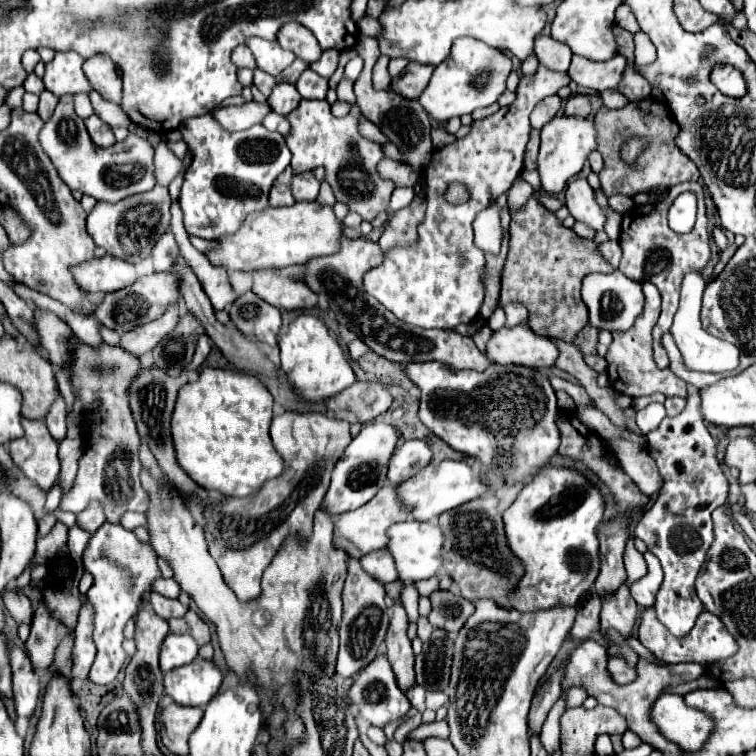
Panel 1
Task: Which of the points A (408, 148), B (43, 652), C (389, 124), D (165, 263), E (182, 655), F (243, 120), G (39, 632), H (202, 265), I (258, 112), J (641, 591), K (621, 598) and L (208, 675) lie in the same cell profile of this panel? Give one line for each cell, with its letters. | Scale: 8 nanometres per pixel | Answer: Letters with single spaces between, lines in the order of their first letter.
A C
B G
D
E
F I
H
J
K
L

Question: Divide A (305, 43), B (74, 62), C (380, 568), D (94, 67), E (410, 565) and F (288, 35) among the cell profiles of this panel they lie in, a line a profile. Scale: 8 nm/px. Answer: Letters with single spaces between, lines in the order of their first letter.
A F
B
C
D
E

